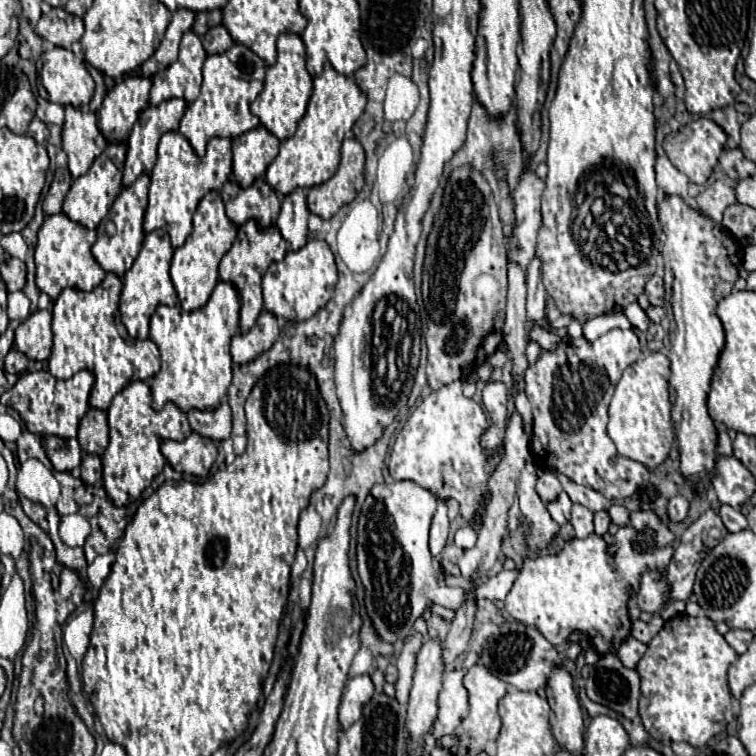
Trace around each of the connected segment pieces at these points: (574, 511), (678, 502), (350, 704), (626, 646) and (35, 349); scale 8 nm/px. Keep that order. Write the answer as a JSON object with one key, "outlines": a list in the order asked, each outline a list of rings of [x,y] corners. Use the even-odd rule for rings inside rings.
{"outlines":[[[[573,504],[571,508],[571,520],[569,520],[575,528],[575,536],[577,538],[585,538],[589,534],[593,534],[593,512],[587,510],[581,504]]],[[[675,496],[669,500],[669,518],[683,522],[689,514],[689,500],[685,496]]],[[[369,674],[355,676],[345,684],[345,692],[339,706],[339,724],[343,730],[361,718],[363,706],[371,700],[373,692],[375,692],[375,684]]],[[[627,636],[627,640],[625,640],[625,642],[621,644],[621,648],[617,650],[617,658],[621,660],[623,666],[635,668],[637,662],[641,660],[641,656],[645,654],[645,650],[647,650],[647,646],[645,646],[643,642],[635,640],[633,636]]],[[[37,310],[15,330],[15,346],[29,360],[47,360],[53,346],[51,312]]]]}

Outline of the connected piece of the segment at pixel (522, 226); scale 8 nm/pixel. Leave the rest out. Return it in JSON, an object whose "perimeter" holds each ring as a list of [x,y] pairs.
{"perimeter":[[[533,172],[521,176],[513,200],[515,200],[515,216],[517,226],[513,232],[513,240],[519,250],[511,252],[511,258],[527,268],[533,258],[533,250],[537,244],[537,232],[541,228],[541,194],[545,190],[545,182],[539,180]]]}

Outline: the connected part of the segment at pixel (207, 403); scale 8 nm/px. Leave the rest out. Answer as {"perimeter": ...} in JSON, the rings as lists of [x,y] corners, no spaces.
{"perimeter":[[[219,282],[209,302],[197,312],[187,314],[181,310],[181,306],[157,308],[157,312],[151,316],[151,330],[149,330],[149,340],[153,340],[161,352],[161,370],[157,376],[149,380],[155,410],[161,410],[167,402],[173,402],[183,412],[189,412],[191,408],[213,410],[221,404],[221,398],[227,394],[227,388],[231,384],[229,344],[231,344],[231,338],[239,332],[239,304],[241,302],[239,302],[237,290],[227,282]]]}

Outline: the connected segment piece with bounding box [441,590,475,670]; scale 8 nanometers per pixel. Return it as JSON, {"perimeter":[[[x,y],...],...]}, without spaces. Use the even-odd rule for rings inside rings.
{"perimeter":[[[469,590],[469,600],[457,610],[457,614],[451,622],[449,634],[443,640],[441,658],[443,658],[445,670],[449,670],[451,664],[455,662],[455,658],[465,652],[469,638],[471,638],[471,630],[473,630],[473,620],[475,620],[475,594],[473,594],[473,590]]]}

